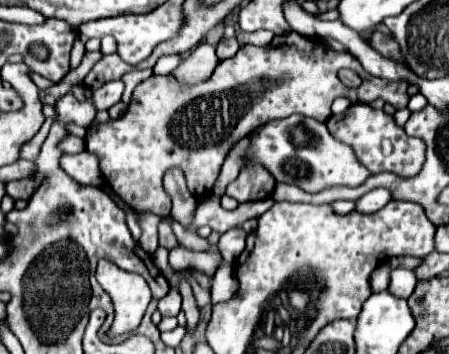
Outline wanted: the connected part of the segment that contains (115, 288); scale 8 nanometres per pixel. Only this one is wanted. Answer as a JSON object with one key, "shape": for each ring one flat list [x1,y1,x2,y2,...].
{"shape":[[105,258,97,266,97,280,115,304,115,320,107,332,109,338,133,332,139,326,147,304,151,302,151,290,147,282,137,274,121,270]]}

